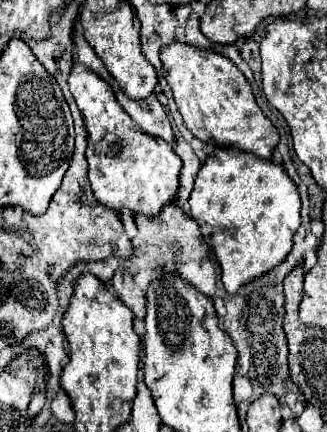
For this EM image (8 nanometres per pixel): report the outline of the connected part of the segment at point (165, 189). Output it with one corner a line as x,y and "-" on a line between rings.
84,64
72,66
68,86
84,116
88,132
88,180
96,200
116,212
130,208
132,214
144,212
146,216
156,216
156,212
178,192
178,176
182,170
180,156
176,156
168,142
140,132
136,122
120,108
112,88

